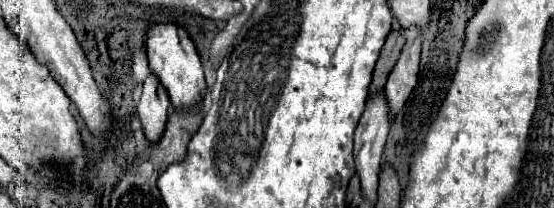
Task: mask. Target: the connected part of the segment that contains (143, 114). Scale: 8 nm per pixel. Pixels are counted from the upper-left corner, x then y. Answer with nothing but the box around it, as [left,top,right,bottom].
[136,73,170,143]

